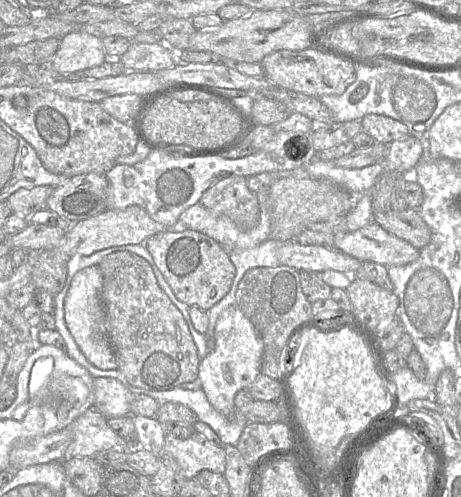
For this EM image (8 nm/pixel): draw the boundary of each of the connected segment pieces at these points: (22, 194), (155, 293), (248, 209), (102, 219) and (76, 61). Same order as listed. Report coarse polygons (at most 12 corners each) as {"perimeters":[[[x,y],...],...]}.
{"perimeters":[[[55,187],[19,189],[7,203],[12,213],[29,219],[46,208]],[[105,256],[105,334],[130,385],[198,378],[199,355],[149,263]],[[244,176],[219,180],[200,203],[243,231],[259,223]],[[138,205],[73,224],[55,248],[67,258],[144,244],[167,230]],[[84,31],[61,38],[49,67],[70,76],[107,59],[101,38]]]}

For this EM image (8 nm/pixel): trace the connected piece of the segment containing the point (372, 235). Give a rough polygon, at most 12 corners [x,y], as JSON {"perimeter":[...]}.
{"perimeter":[[375,222],[347,232],[341,252],[361,262],[403,266],[419,249]]}

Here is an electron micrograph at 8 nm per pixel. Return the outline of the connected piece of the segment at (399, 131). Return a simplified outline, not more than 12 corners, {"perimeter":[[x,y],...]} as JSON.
{"perimeter":[[367,114],[362,131],[376,142],[390,144],[410,136],[405,124]]}

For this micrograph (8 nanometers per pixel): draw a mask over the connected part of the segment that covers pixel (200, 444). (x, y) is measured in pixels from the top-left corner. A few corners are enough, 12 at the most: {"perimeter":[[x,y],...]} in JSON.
{"perimeter":[[196,432],[165,435],[164,453],[186,479],[225,473],[224,445]]}

